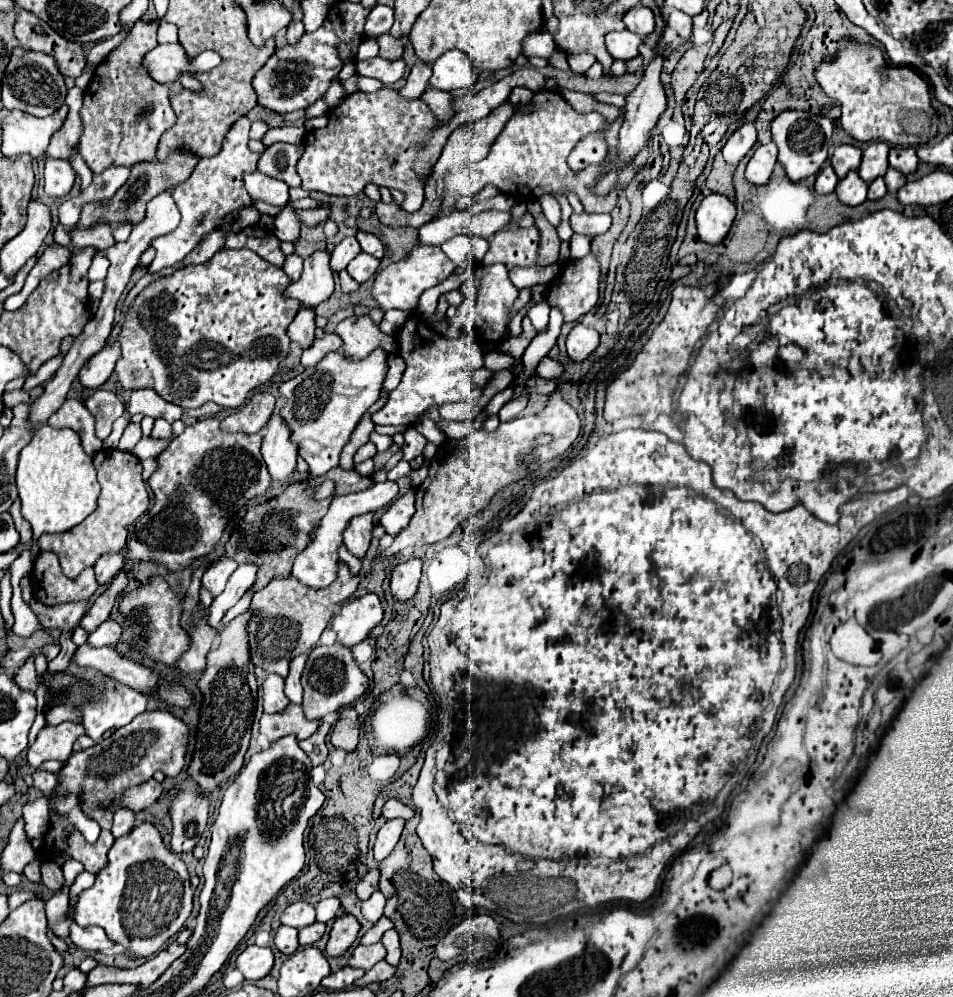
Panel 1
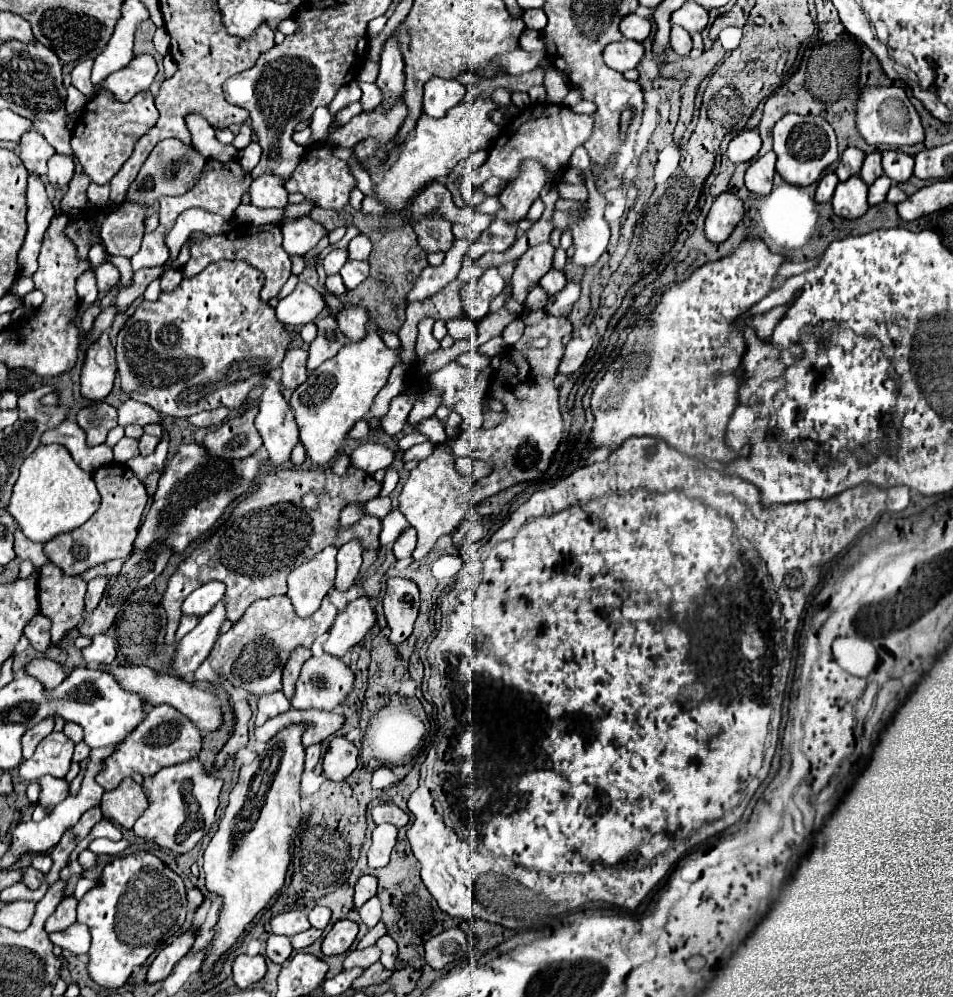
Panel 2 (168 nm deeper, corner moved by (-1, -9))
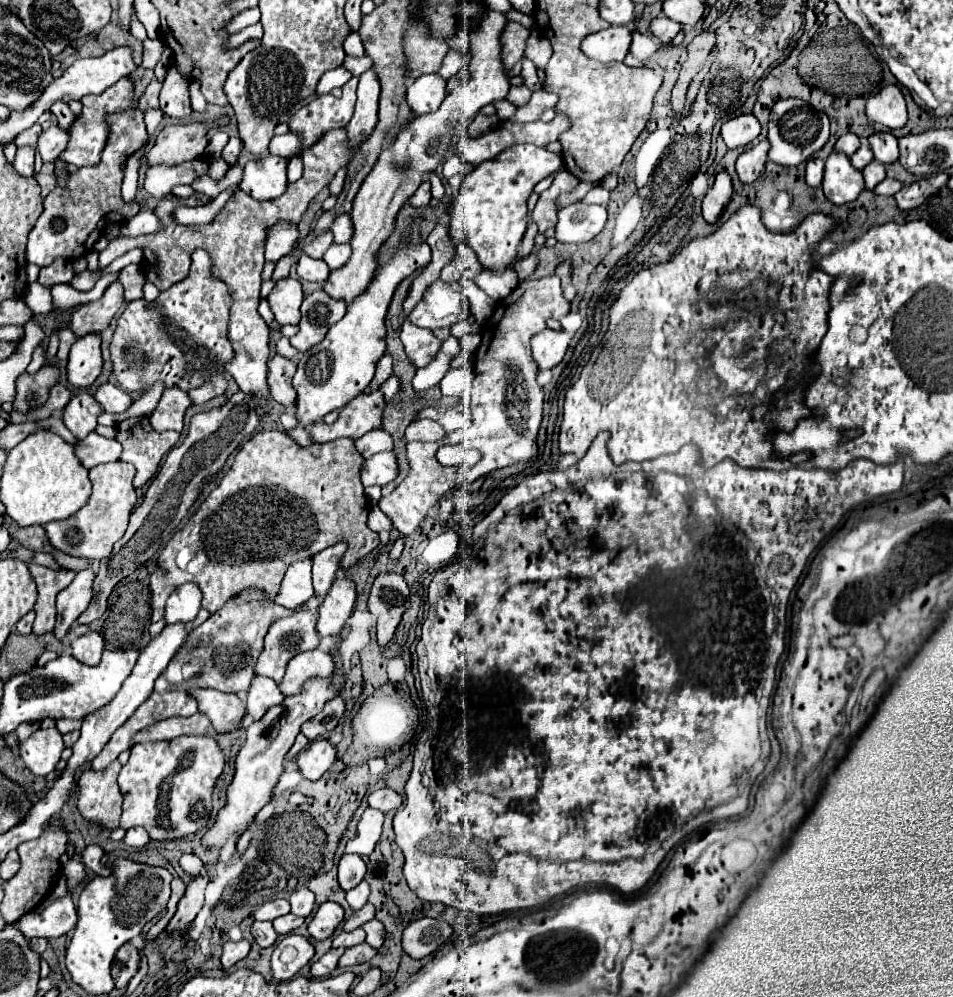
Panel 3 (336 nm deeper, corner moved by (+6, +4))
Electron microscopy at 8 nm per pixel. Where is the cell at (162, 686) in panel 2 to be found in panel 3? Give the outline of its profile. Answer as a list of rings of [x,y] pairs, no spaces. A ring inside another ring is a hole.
[[[194,689],[190,695],[196,697],[198,711],[208,715],[216,733],[236,731],[246,715],[246,705],[232,693],[228,695],[214,689]]]

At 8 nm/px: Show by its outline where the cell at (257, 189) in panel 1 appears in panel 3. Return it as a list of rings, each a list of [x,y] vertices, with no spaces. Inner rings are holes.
[[[264,157],[258,161],[248,161],[244,165],[244,179],[240,187],[256,201],[270,201],[280,197],[286,187],[286,165],[284,157]]]

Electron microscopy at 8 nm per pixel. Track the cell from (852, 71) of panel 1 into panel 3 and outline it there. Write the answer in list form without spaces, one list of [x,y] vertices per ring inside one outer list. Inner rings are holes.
[[[896,85],[884,87],[880,93],[872,95],[866,103],[866,115],[870,121],[880,123],[890,129],[906,125],[906,101]]]

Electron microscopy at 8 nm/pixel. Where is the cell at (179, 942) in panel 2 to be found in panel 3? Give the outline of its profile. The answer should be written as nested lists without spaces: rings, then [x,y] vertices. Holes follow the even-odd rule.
[[[208,875],[192,877],[192,881],[186,885],[184,897],[182,897],[180,903],[178,903],[176,915],[170,919],[170,923],[168,923],[168,927],[166,927],[168,933],[180,935],[182,929],[186,929],[186,927],[194,921],[194,917],[198,915],[198,911],[202,909],[202,903],[204,903],[206,883],[208,883]]]

